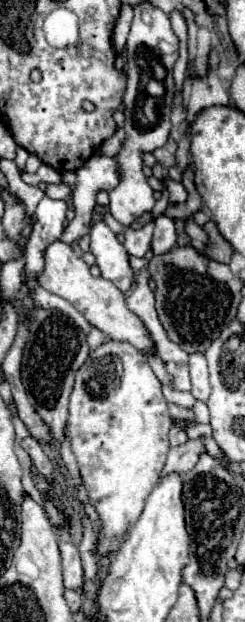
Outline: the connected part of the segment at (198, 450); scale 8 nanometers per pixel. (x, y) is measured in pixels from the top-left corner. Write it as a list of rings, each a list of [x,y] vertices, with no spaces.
[[[188,439],[178,447],[170,447],[162,475],[168,475],[168,471],[180,471],[180,473],[190,471],[198,463],[202,453],[206,453],[202,439]]]

